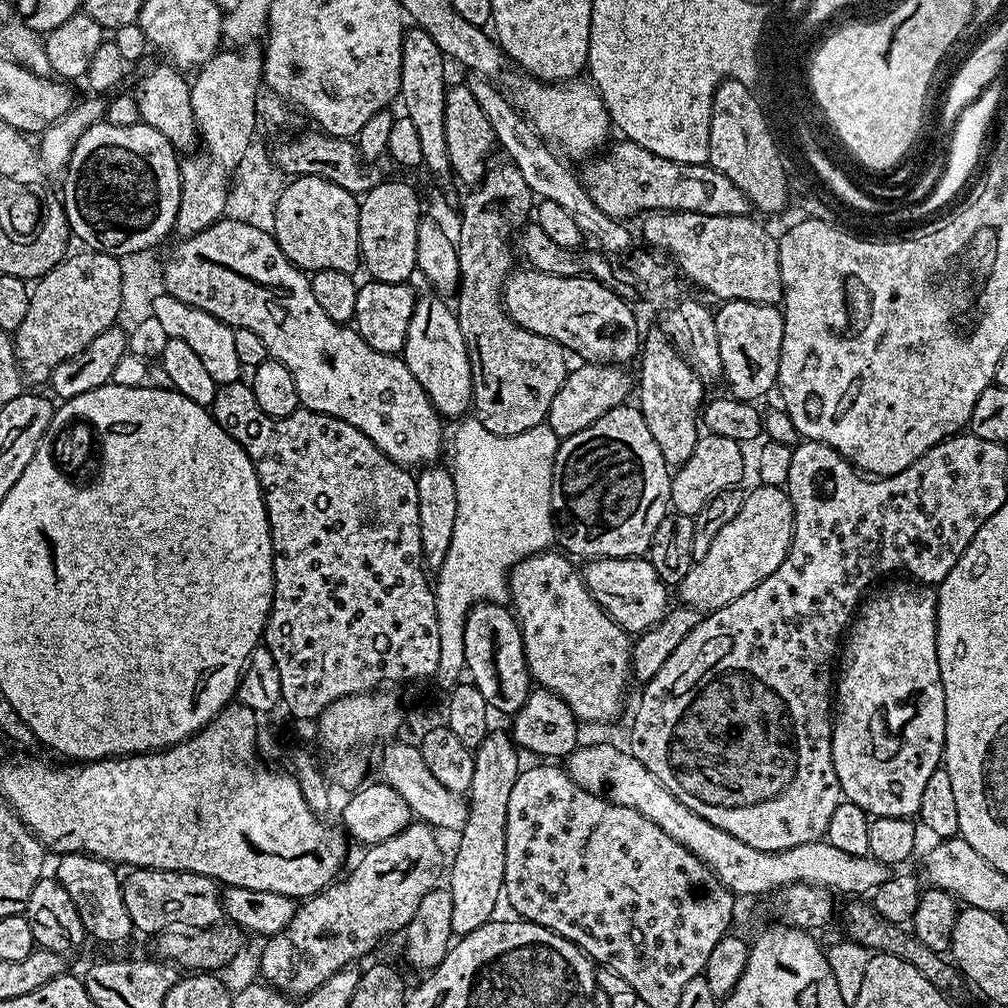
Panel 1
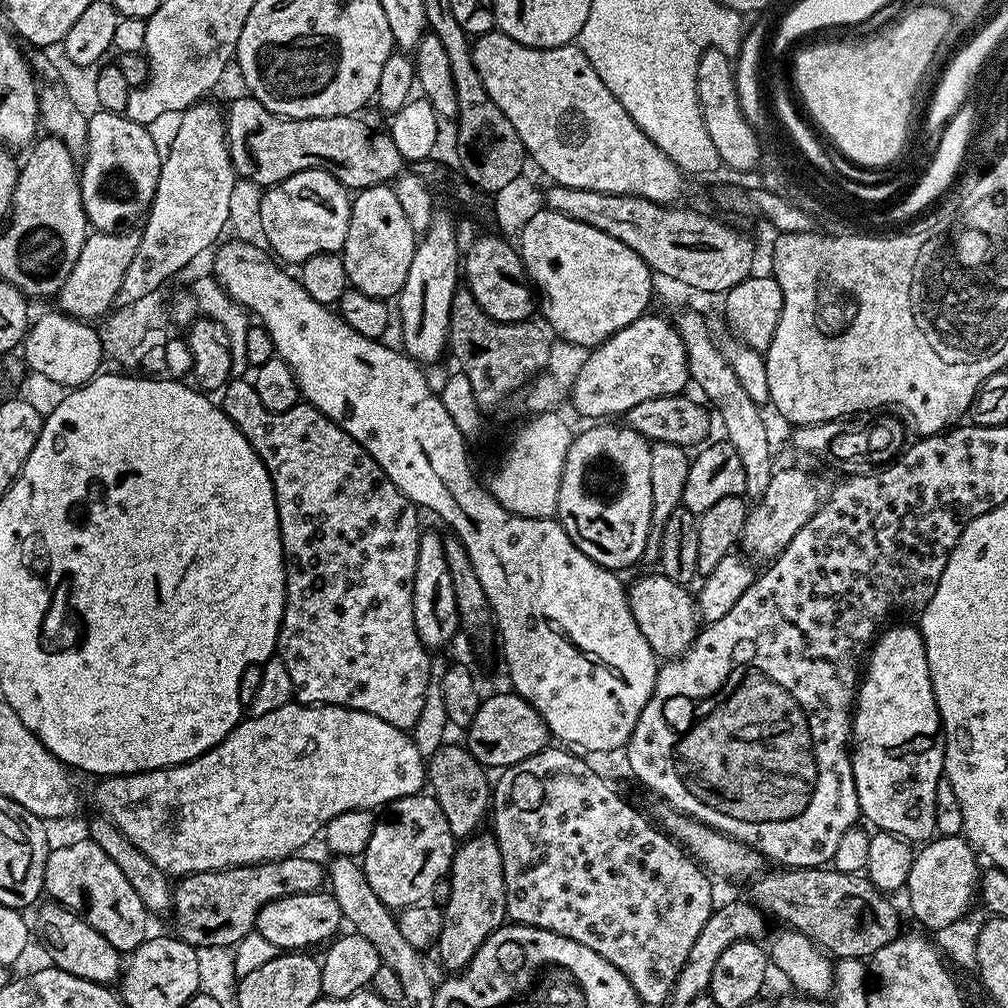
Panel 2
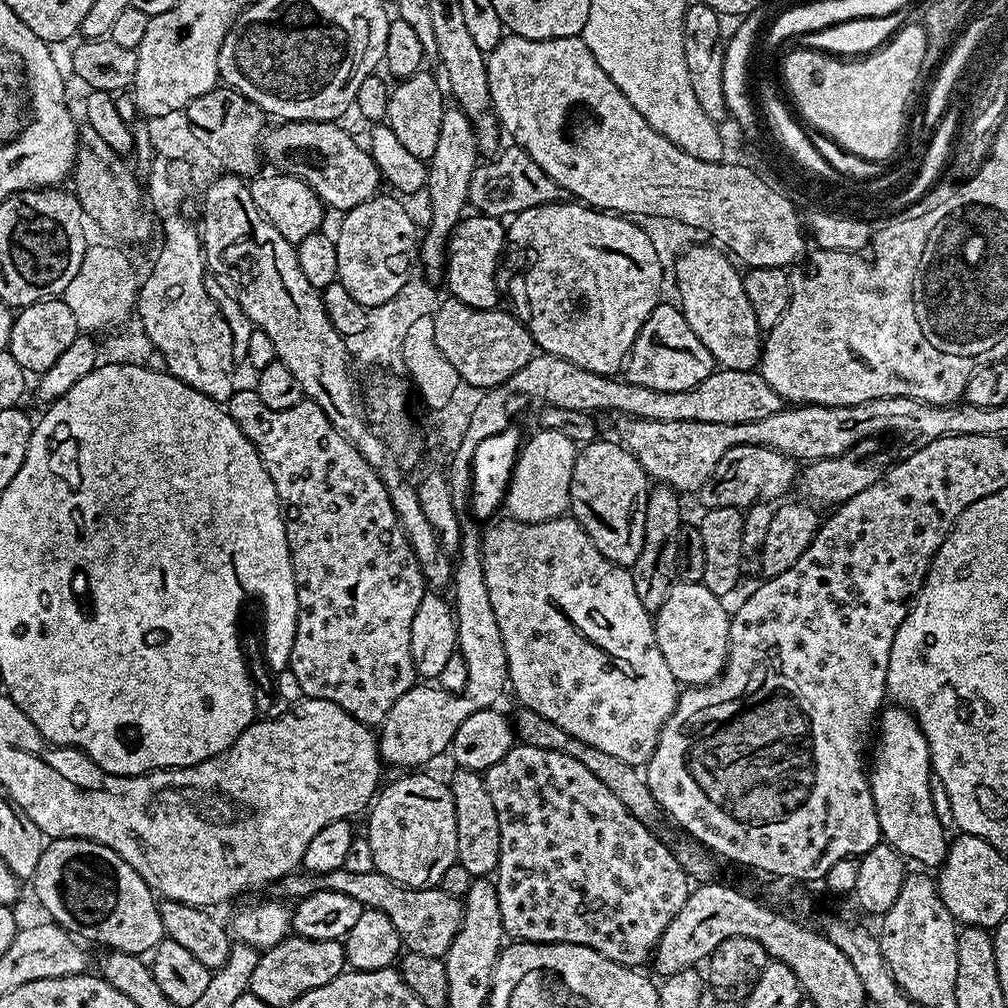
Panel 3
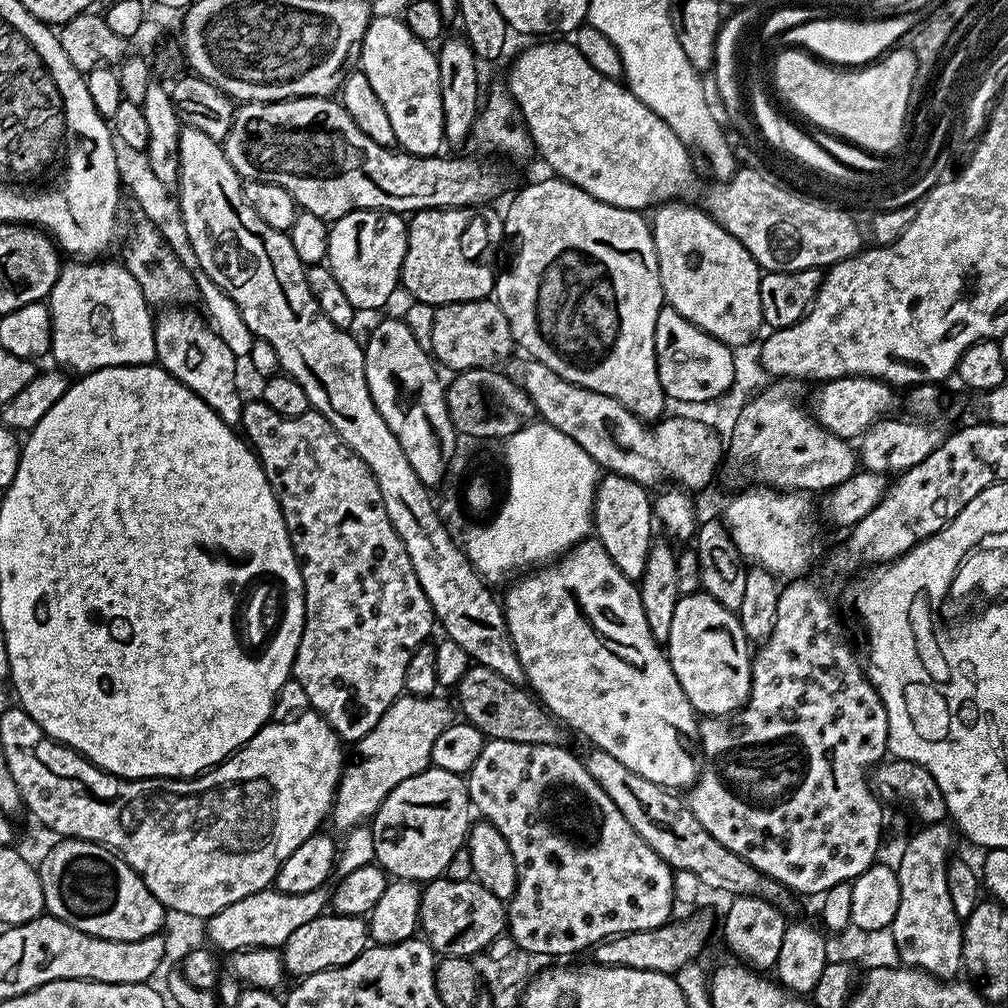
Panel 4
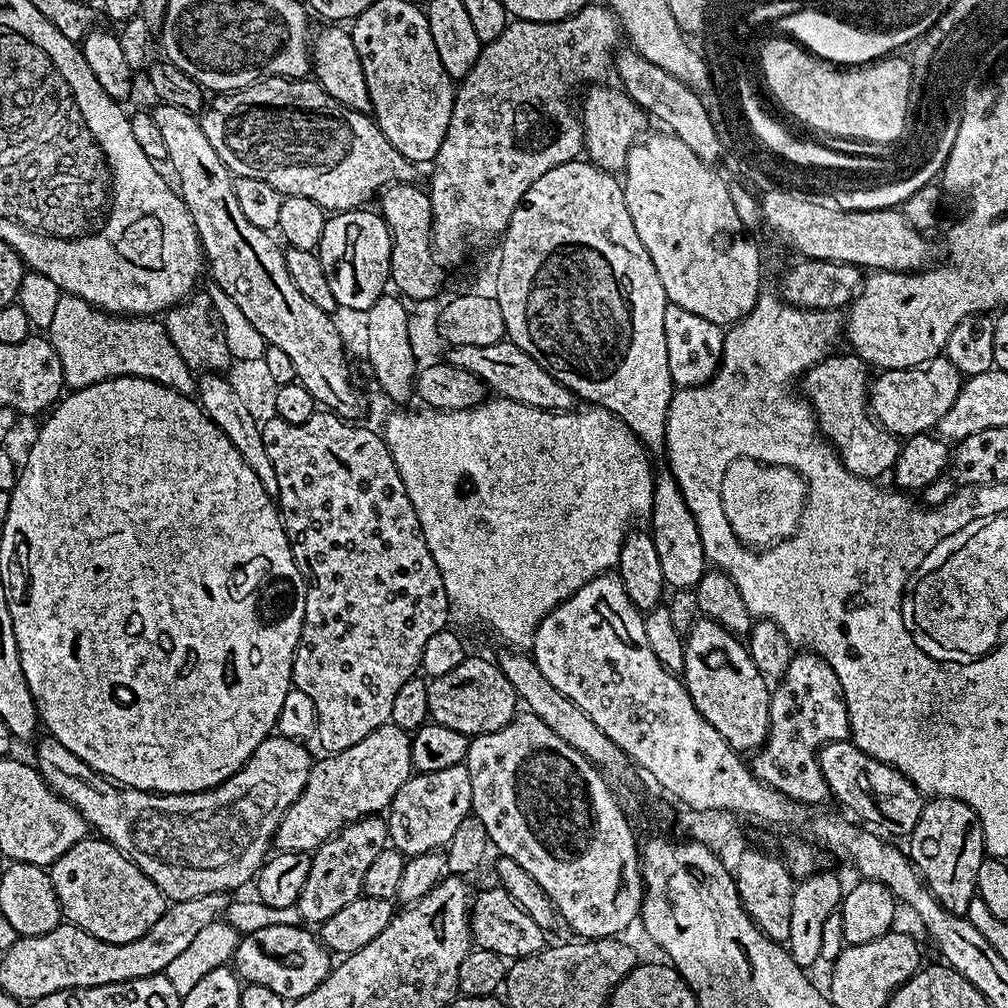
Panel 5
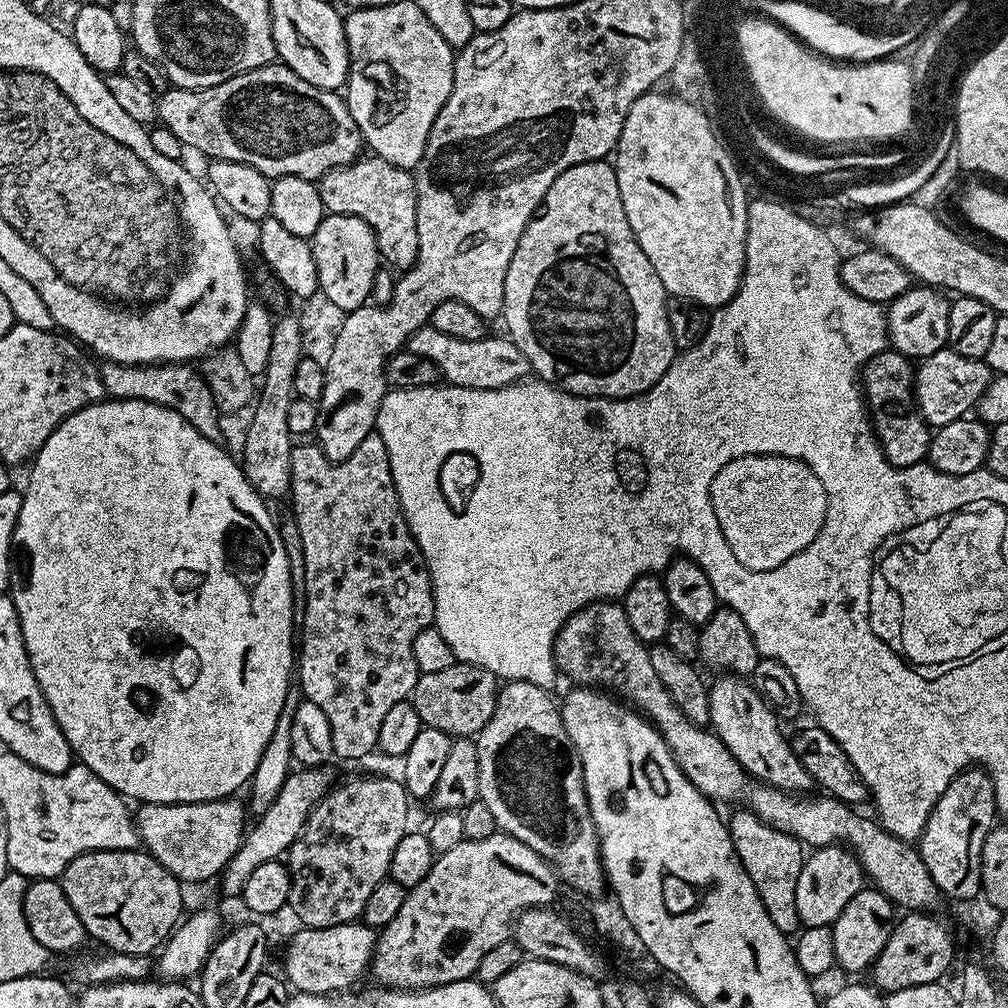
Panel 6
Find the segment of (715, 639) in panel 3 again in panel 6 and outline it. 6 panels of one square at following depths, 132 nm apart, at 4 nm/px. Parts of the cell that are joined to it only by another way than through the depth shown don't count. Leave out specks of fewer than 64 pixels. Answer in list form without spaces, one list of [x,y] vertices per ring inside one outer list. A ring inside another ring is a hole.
[[[720,674],[715,677],[716,681],[711,681],[708,697],[710,698],[710,728],[716,733],[716,737],[726,746],[726,750],[730,750],[730,754],[734,754],[734,758],[738,761],[748,775],[753,780],[759,780],[762,784],[769,784],[772,788],[777,788],[783,792],[793,794],[811,793],[814,788],[814,781],[810,778],[810,774],[806,774],[806,766],[802,766],[802,762],[798,762],[798,758],[794,754],[789,737],[784,737],[781,721],[770,710],[770,706],[766,706],[764,699],[757,694],[751,683],[745,682],[741,677],[731,674]]]

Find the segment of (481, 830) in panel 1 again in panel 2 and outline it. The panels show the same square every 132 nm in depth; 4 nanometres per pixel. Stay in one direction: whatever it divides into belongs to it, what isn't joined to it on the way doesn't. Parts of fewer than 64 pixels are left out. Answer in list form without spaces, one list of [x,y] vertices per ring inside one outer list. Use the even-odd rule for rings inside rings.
[[[477,834],[469,836],[453,851],[450,879],[452,893],[443,905],[444,925],[442,934],[436,939],[435,951],[440,951],[440,960],[455,974],[465,968],[478,954],[478,946],[490,938],[494,930],[505,923],[506,890],[502,874],[502,854],[496,845],[495,835]]]

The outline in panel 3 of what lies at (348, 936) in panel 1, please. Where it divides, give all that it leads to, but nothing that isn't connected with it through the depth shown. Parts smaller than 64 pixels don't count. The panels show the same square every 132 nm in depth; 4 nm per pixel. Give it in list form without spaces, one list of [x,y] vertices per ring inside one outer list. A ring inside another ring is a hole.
[[[404,774],[401,780],[393,784],[385,783],[379,789],[368,816],[368,852],[372,855],[371,867],[375,871],[386,874],[394,882],[404,884],[408,888],[430,888],[439,885],[442,874],[457,863],[456,819],[454,818],[454,798],[451,787],[432,776],[416,776],[420,774]]]

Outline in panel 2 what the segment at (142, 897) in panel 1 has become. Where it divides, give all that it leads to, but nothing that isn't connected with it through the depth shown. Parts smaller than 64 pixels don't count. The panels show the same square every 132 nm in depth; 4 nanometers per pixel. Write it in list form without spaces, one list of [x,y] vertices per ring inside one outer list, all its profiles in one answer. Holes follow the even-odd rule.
[[[308,854],[288,856],[265,864],[243,864],[240,868],[219,868],[217,872],[193,872],[174,888],[175,935],[197,949],[226,947],[231,949],[254,931],[256,915],[262,906],[294,894],[318,892],[326,884],[326,868]]]

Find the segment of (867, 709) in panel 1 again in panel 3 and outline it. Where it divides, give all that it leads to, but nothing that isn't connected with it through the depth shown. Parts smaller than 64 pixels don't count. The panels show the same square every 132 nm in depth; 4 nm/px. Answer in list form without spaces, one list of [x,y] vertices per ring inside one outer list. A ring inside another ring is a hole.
[[[899,706],[891,707],[885,707],[879,713],[880,737],[876,740],[876,757],[873,760],[871,757],[870,760],[870,783],[880,823],[880,834],[890,847],[900,852],[905,861],[917,860],[918,863],[932,868],[928,870],[936,870],[946,858],[950,840],[949,837],[944,837],[946,826],[938,822],[938,814],[934,814],[934,802],[930,798],[930,782],[934,779],[934,773],[928,740],[922,734],[915,716],[908,709]]]

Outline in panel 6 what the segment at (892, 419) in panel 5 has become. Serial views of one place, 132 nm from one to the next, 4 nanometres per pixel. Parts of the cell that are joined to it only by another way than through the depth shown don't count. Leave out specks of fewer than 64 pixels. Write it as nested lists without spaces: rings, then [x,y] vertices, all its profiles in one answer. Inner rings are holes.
[[[945,346],[934,354],[923,357],[916,368],[914,395],[920,417],[933,429],[946,426],[946,422],[965,419],[968,412],[977,407],[982,394],[990,386],[993,371],[988,367],[987,359],[966,358],[953,348]]]

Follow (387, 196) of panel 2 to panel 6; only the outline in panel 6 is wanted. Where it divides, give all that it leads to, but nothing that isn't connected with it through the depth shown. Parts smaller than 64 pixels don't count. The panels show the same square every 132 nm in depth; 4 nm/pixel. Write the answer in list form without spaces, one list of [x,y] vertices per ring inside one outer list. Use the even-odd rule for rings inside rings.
[[[325,215],[318,230],[310,237],[314,250],[314,262],[318,262],[320,291],[334,302],[344,313],[362,308],[369,303],[372,283],[382,264],[376,239],[366,222],[357,216]]]

